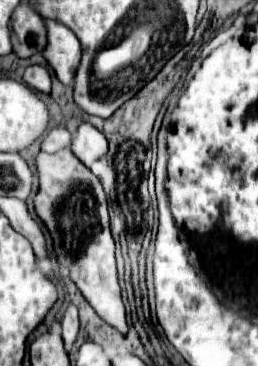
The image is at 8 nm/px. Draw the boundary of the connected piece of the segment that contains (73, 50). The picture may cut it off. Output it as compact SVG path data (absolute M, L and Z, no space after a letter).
M45 21L47 25L47 47L43 51L47 63L53 67L57 79L63 85L71 85L75 79L75 71L81 61L81 45L75 33L61 25L59 21Z

